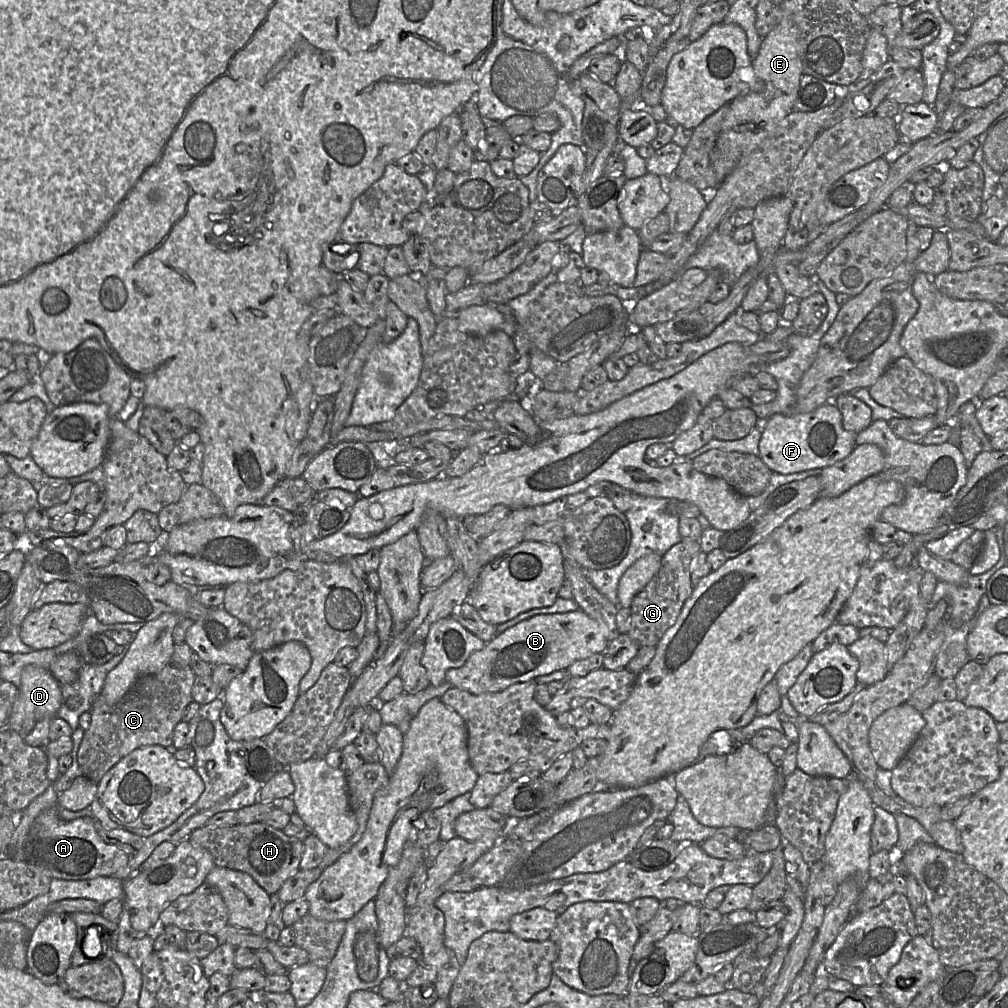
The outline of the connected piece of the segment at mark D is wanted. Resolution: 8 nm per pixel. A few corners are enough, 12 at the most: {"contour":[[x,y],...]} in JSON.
{"contour":[[25,666],[8,727],[56,717],[60,685],[50,670]]}

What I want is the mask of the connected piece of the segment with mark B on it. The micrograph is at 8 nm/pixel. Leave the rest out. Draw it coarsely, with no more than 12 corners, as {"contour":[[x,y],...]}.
{"contour":[[582,610],[498,633],[445,681],[475,695],[603,653]]}

